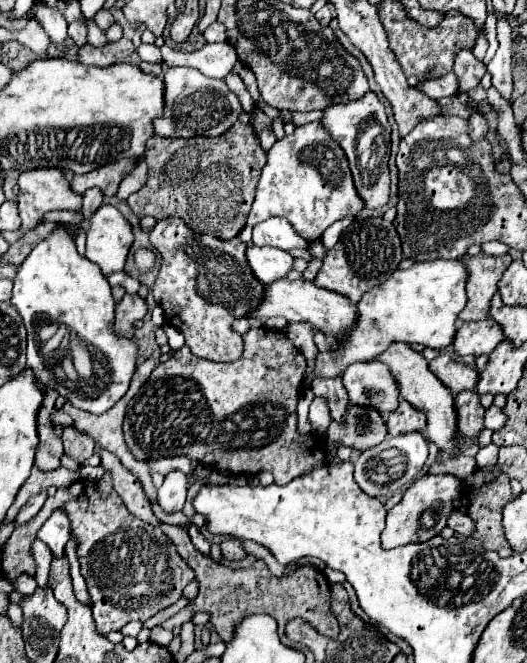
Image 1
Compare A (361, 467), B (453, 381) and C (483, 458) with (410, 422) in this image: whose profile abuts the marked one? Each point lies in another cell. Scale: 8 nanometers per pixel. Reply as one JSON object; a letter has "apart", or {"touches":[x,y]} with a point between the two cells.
{"A":{"touches":[404,432]},"B":"apart","C":"apart"}

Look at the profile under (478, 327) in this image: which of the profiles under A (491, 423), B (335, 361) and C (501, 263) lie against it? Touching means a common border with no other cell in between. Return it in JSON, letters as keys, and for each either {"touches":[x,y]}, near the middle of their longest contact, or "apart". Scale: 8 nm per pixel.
{"A":"apart","B":{"touches":[455,334]},"C":{"touches":[474,320]}}

